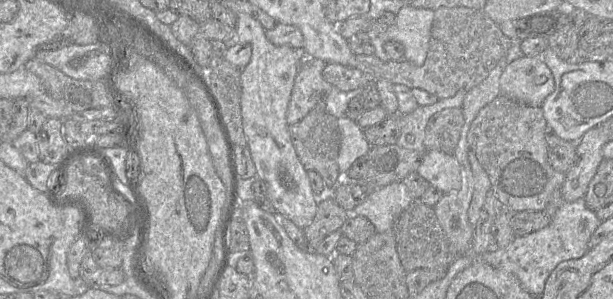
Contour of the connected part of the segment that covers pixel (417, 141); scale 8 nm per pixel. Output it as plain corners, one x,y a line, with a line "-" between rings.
459,90
453,97
438,99
434,104
418,106
406,115
400,115
400,136
397,145
401,148
418,152
424,147
425,129
432,115
446,108
461,108
466,90

